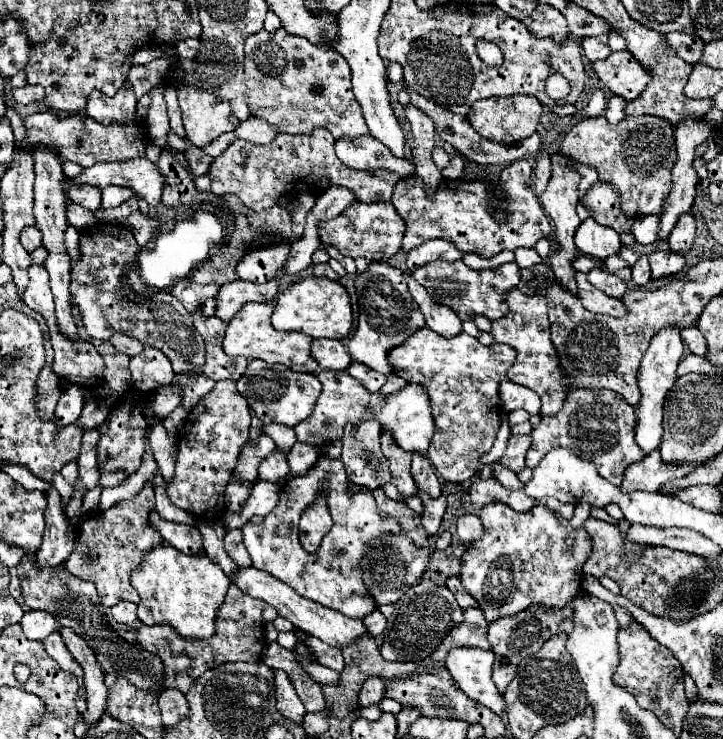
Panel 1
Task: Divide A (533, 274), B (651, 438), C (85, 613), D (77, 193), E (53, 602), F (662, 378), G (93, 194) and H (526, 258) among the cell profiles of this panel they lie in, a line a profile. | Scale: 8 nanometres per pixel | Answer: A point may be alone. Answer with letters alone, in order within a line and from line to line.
A
B F
C E
D G
H

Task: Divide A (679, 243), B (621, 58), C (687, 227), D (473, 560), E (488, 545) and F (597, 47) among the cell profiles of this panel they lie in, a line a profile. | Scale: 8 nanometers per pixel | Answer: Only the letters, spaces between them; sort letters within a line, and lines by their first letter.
A C
B
D E
F

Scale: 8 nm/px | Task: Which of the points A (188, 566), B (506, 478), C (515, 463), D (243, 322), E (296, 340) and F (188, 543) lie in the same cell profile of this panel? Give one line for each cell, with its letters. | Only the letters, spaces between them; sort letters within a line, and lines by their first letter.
A
B
C
D E
F

